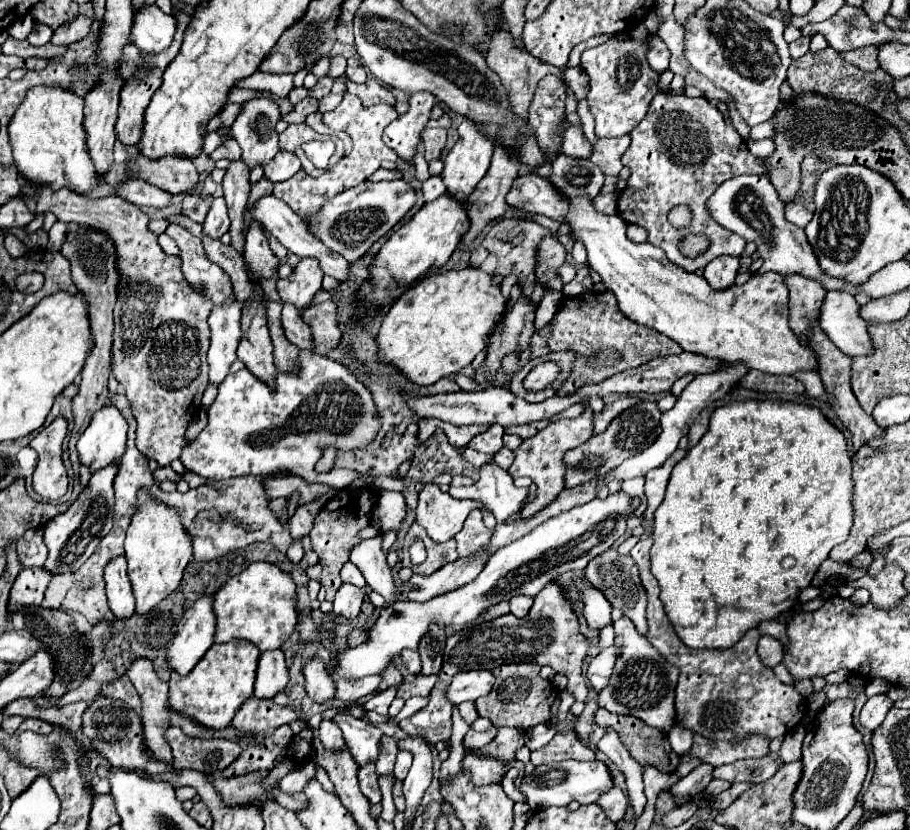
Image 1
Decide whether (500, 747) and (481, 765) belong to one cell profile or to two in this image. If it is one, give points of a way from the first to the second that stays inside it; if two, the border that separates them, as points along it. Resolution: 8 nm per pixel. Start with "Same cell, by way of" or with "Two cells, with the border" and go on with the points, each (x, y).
Two cells, with the border (467, 753), (481, 753), (481, 755), (493, 756), (499, 758), (500, 760), (510, 761)

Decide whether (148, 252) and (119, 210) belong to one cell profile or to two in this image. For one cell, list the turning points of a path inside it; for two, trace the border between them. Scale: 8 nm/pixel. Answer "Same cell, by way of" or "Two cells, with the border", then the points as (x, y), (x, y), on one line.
Same cell, by way of (136, 249), (136, 239)

